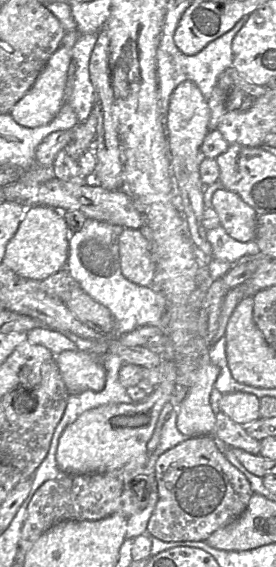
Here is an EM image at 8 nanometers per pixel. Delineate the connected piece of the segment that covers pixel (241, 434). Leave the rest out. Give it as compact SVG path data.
M222 412L216 415L214 437L219 443L229 448L237 448L253 455L259 455L260 441L249 436L244 426L235 423Z

